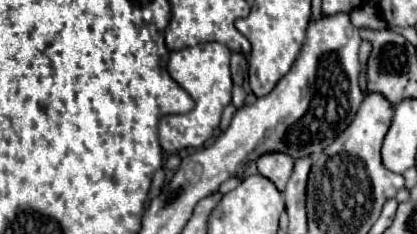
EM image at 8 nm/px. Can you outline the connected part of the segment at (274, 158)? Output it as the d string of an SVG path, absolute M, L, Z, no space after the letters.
M269 153L269 155L263 155L261 159L257 159L257 169L263 177L273 181L275 187L283 193L289 177L291 177L291 171L293 171L293 159L283 153Z

